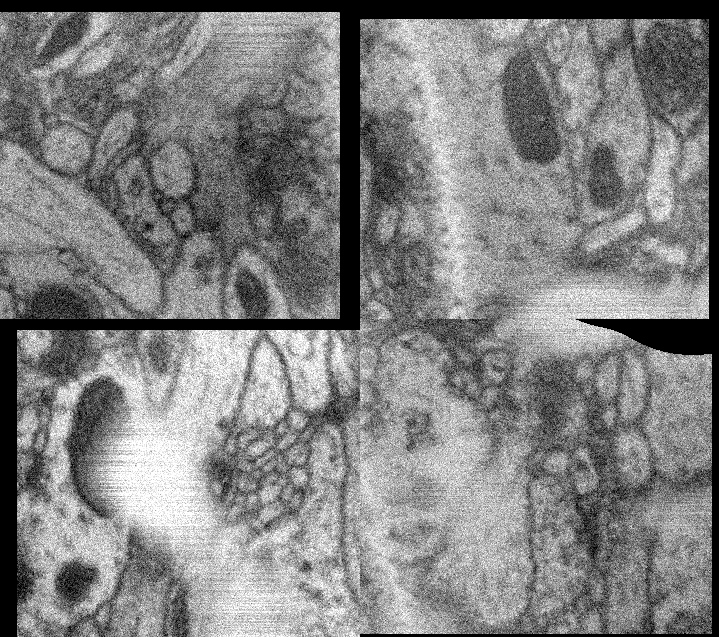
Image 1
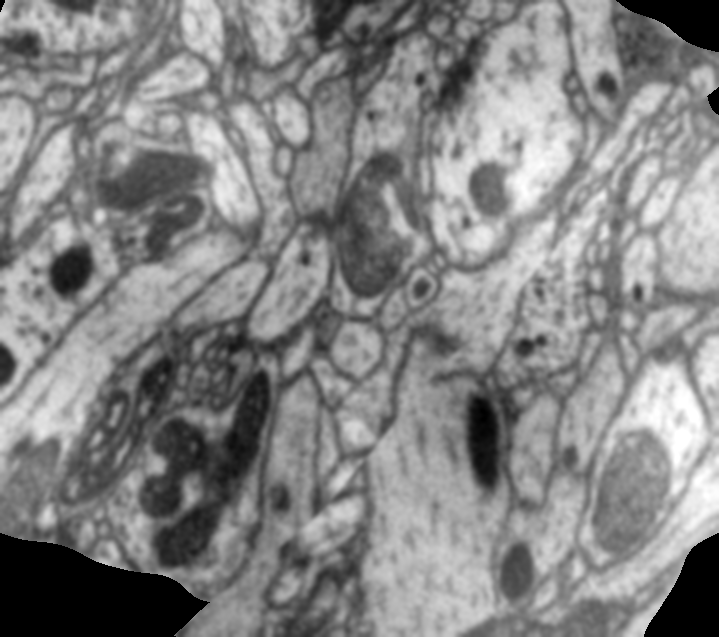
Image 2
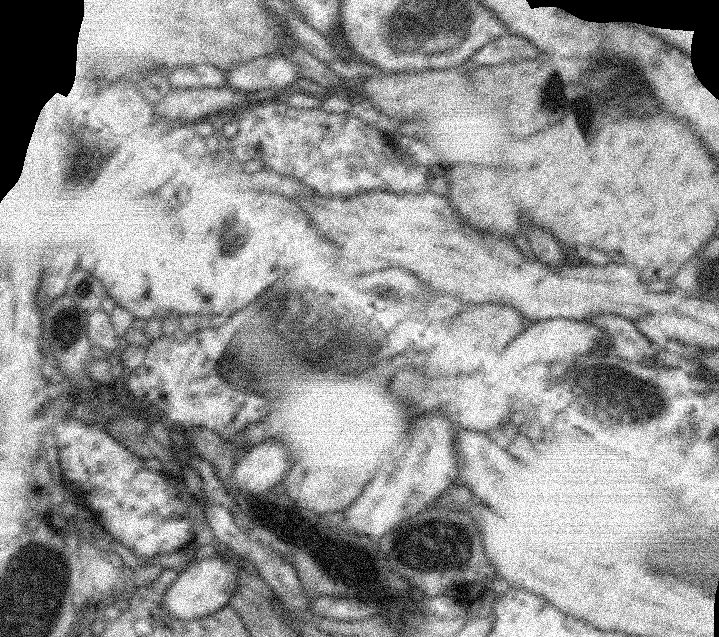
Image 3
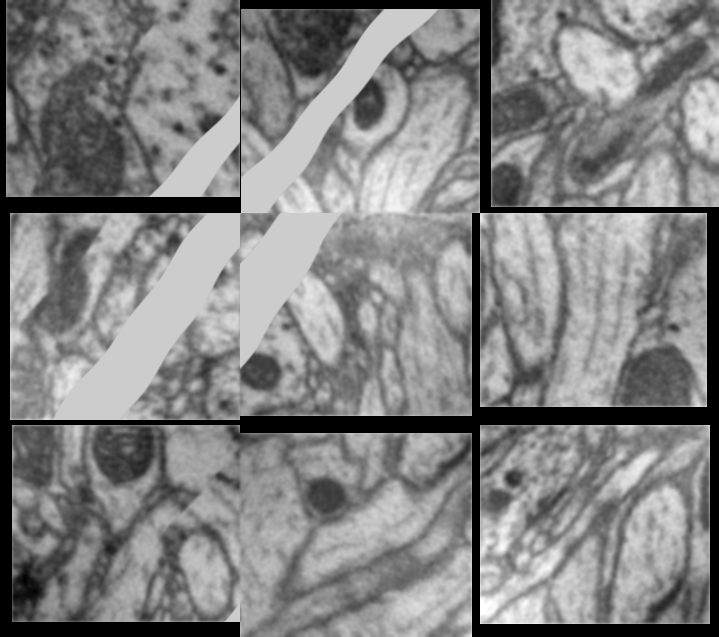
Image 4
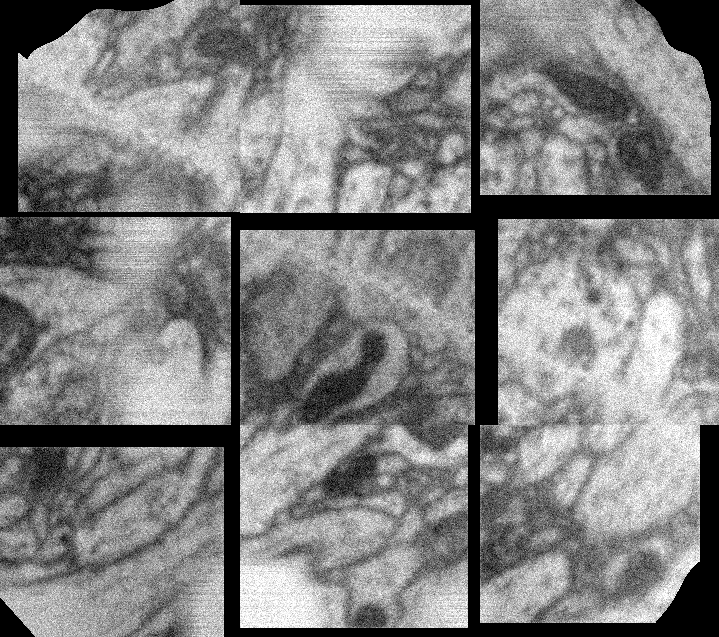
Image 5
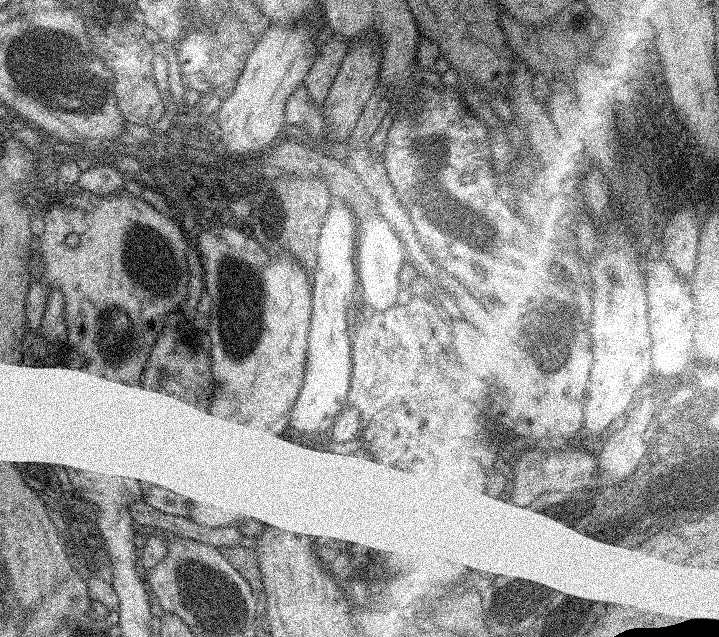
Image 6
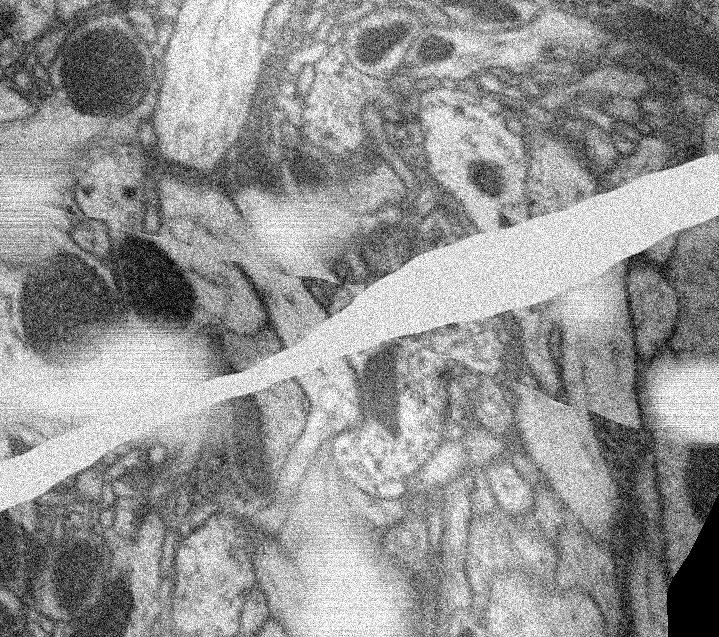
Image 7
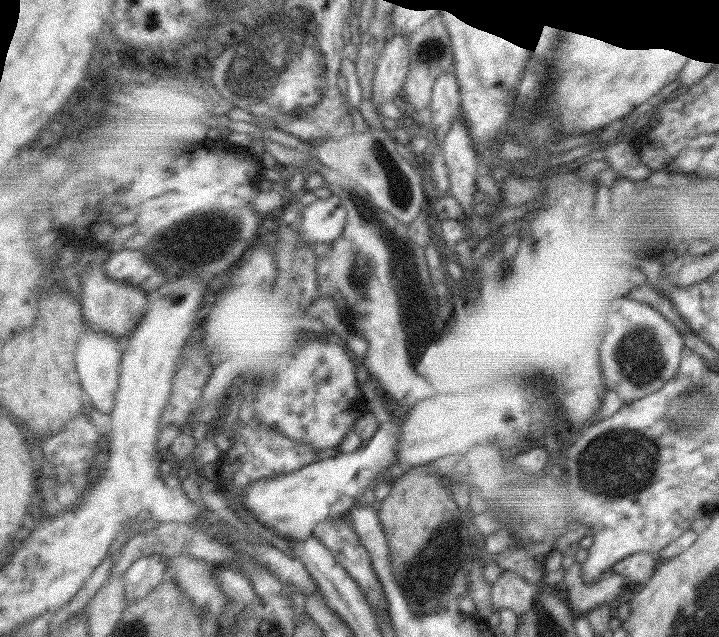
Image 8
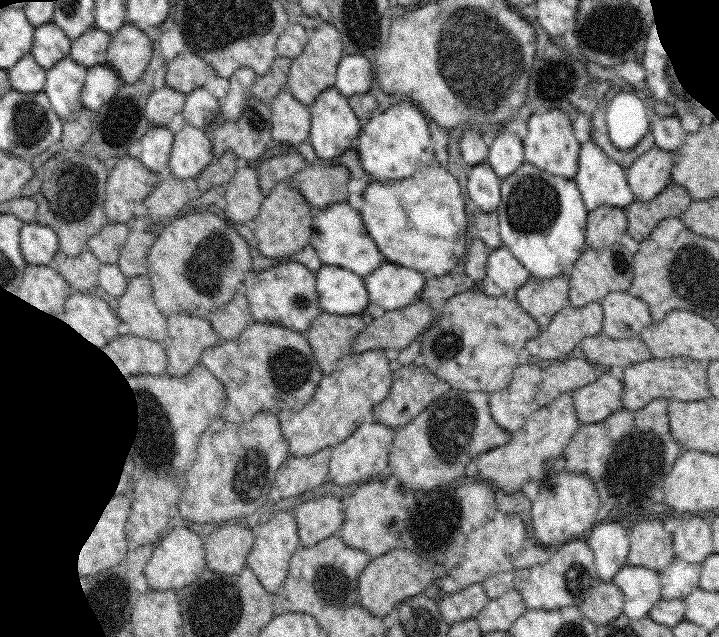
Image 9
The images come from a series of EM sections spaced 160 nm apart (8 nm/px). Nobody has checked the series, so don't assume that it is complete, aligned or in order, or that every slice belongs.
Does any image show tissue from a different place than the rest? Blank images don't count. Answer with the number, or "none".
9

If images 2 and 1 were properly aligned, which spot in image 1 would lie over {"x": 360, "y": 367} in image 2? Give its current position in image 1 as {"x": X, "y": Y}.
{"x": 389, "y": 120}

